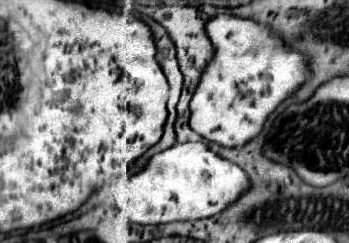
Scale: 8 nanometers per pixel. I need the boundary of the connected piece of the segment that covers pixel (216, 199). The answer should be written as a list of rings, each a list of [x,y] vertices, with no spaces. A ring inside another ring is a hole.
[[[176,143],[174,147],[154,155],[146,169],[134,175],[134,223],[162,225],[174,221],[208,219],[228,209],[248,189],[248,175],[232,161],[212,153],[206,143]],[[148,185],[150,199],[140,197],[144,191],[148,191]]]

